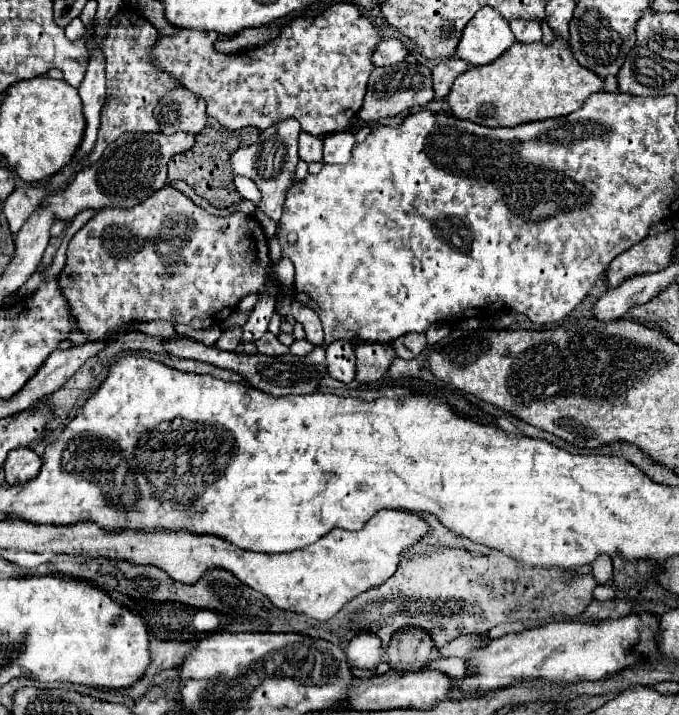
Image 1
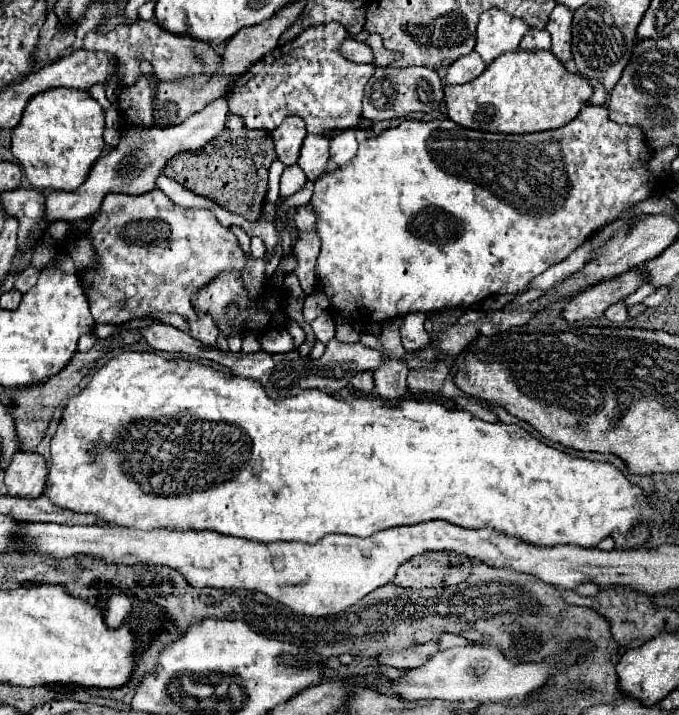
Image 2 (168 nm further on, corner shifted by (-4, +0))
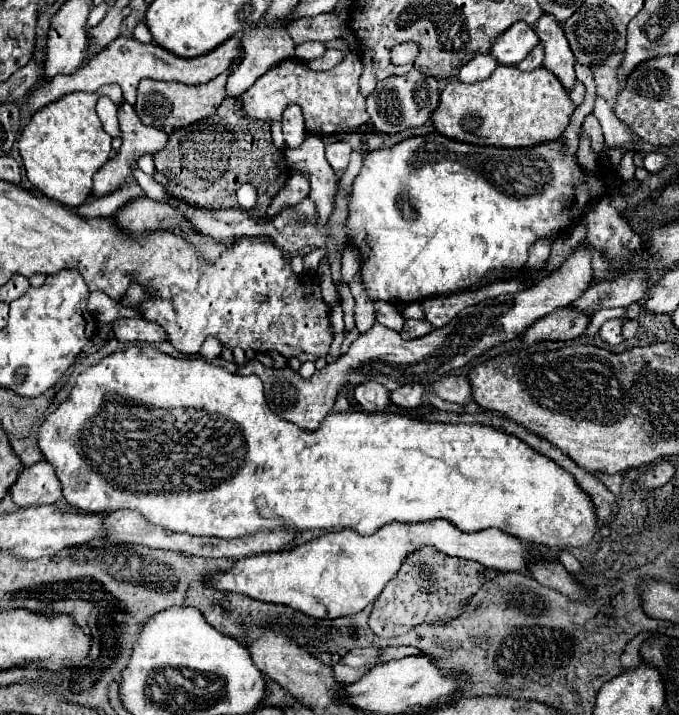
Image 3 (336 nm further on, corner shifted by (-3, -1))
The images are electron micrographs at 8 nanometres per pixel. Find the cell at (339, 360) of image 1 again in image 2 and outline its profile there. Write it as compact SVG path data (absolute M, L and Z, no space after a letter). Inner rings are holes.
M358 372L358 376L354 376L354 378L350 380L350 384L352 384L356 390L362 390L362 392L372 392L372 388L374 388L372 372Z

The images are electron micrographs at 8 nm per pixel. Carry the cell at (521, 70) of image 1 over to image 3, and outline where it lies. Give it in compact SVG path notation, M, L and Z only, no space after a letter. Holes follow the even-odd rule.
M499 65L493 75L481 83L451 81L443 93L439 107L433 111L435 129L457 141L493 147L529 147L541 141L557 141L573 113L569 93L559 79L545 67L523 73L517 67Z

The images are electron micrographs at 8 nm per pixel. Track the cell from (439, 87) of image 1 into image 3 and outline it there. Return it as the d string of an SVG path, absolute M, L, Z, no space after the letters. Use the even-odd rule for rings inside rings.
M477 55L465 67L461 67L459 81L463 81L463 83L479 83L479 81L485 81L487 77L491 77L491 73L495 71L497 65L499 63L497 63L497 59L493 55Z

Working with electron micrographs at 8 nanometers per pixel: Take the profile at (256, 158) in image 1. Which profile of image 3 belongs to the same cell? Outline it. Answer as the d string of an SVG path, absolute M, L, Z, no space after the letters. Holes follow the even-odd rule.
M287 105L283 111L283 135L287 147L299 147L305 141L305 123L299 105Z

